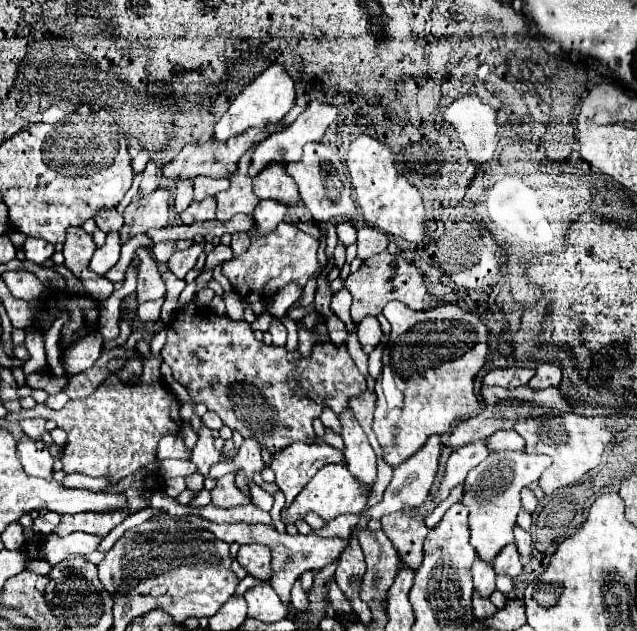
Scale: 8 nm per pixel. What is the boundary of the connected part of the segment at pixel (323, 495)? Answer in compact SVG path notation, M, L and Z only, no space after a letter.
M325 464L313 476L313 512L323 520L341 514L359 514L367 506L367 498L357 490L357 482L345 464Z

